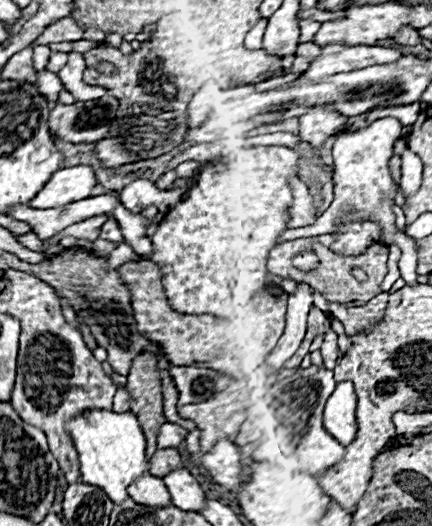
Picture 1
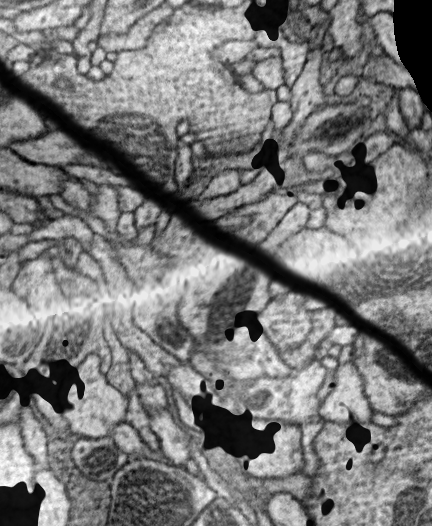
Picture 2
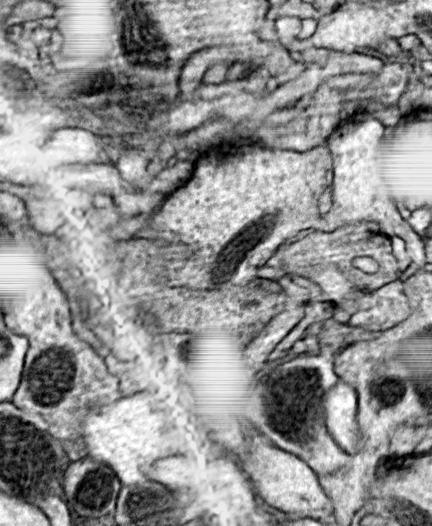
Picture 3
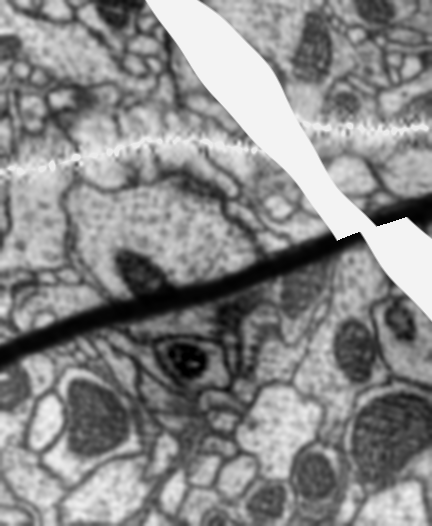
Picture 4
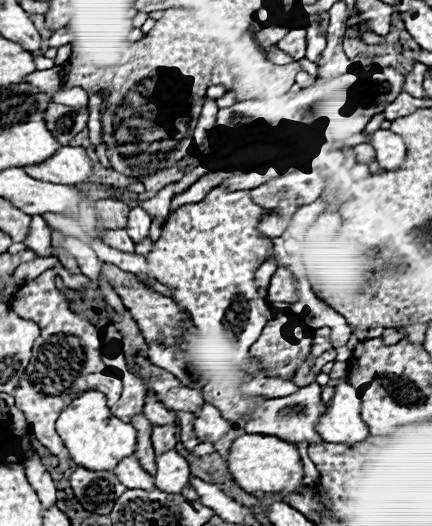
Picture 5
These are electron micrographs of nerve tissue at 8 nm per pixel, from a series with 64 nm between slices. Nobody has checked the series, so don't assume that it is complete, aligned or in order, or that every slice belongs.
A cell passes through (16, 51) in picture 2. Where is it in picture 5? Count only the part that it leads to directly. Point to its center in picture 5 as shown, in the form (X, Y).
(62, 37)

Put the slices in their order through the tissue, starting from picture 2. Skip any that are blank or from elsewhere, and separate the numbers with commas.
2, 5, 1, 3, 4

